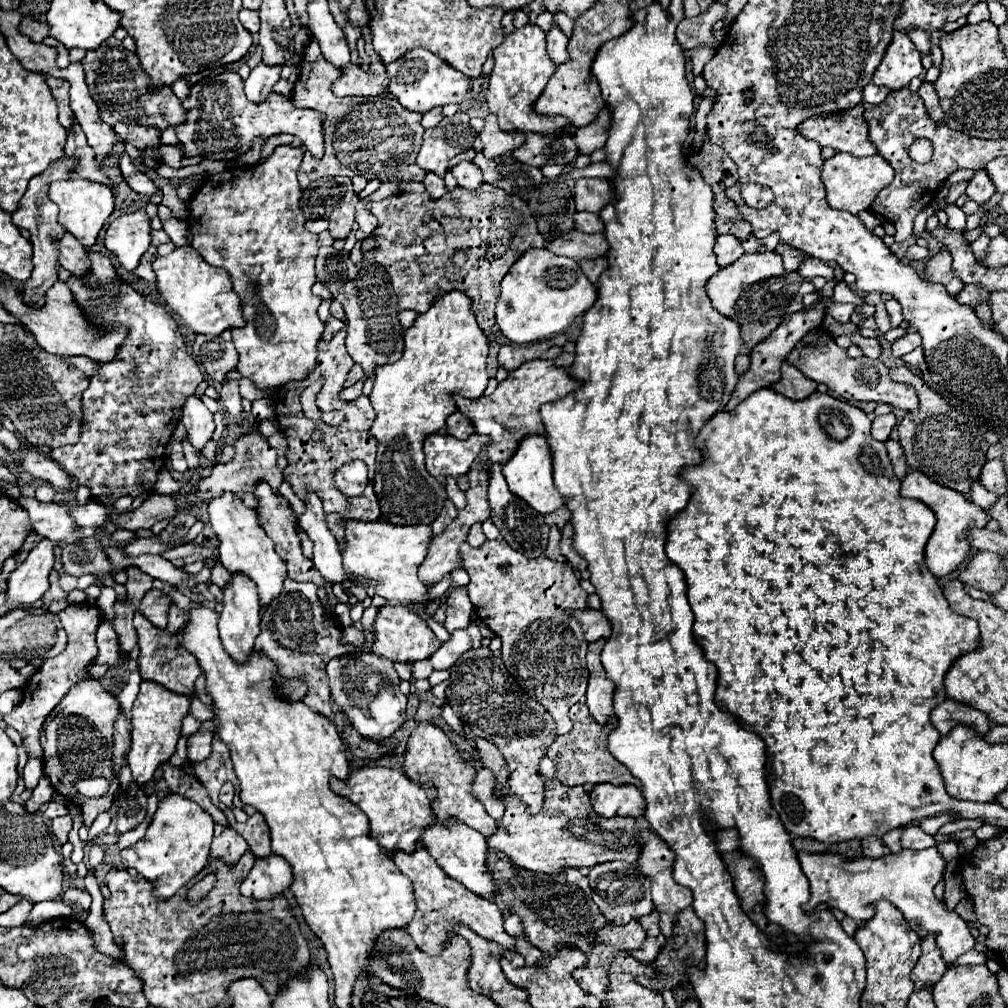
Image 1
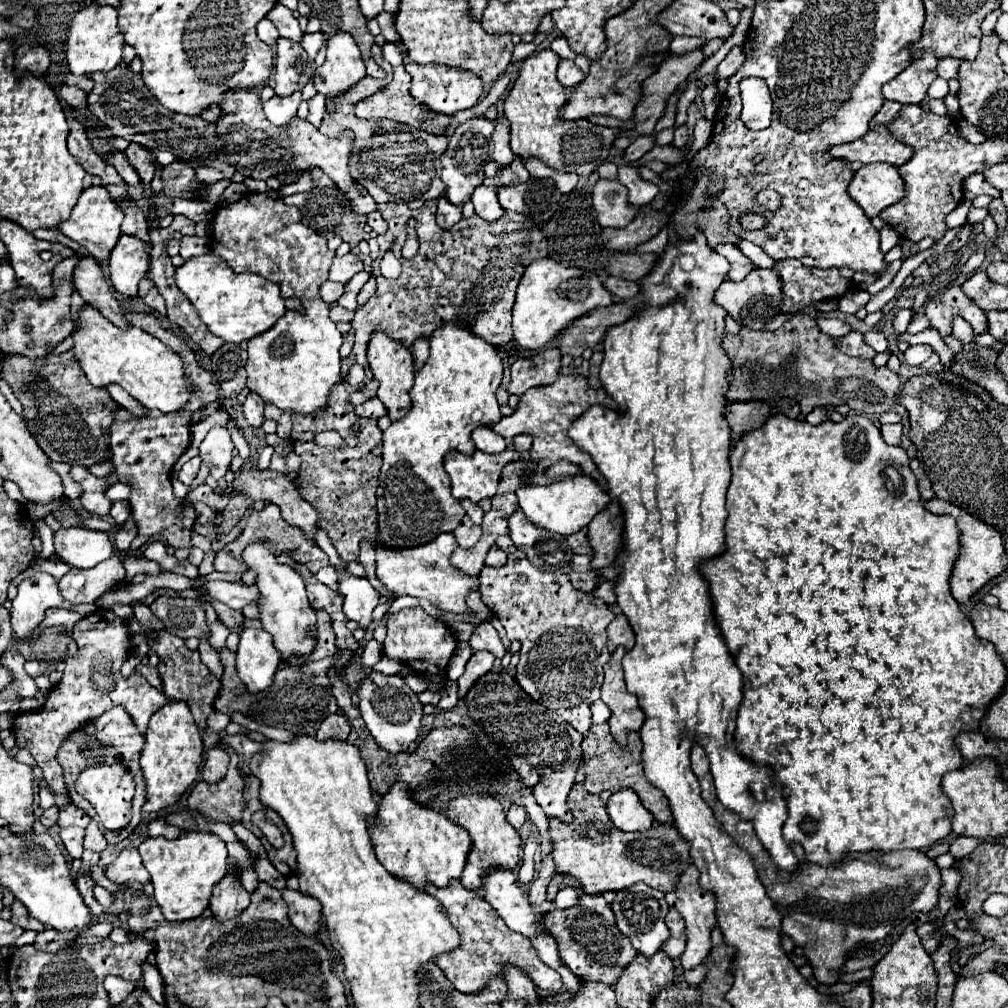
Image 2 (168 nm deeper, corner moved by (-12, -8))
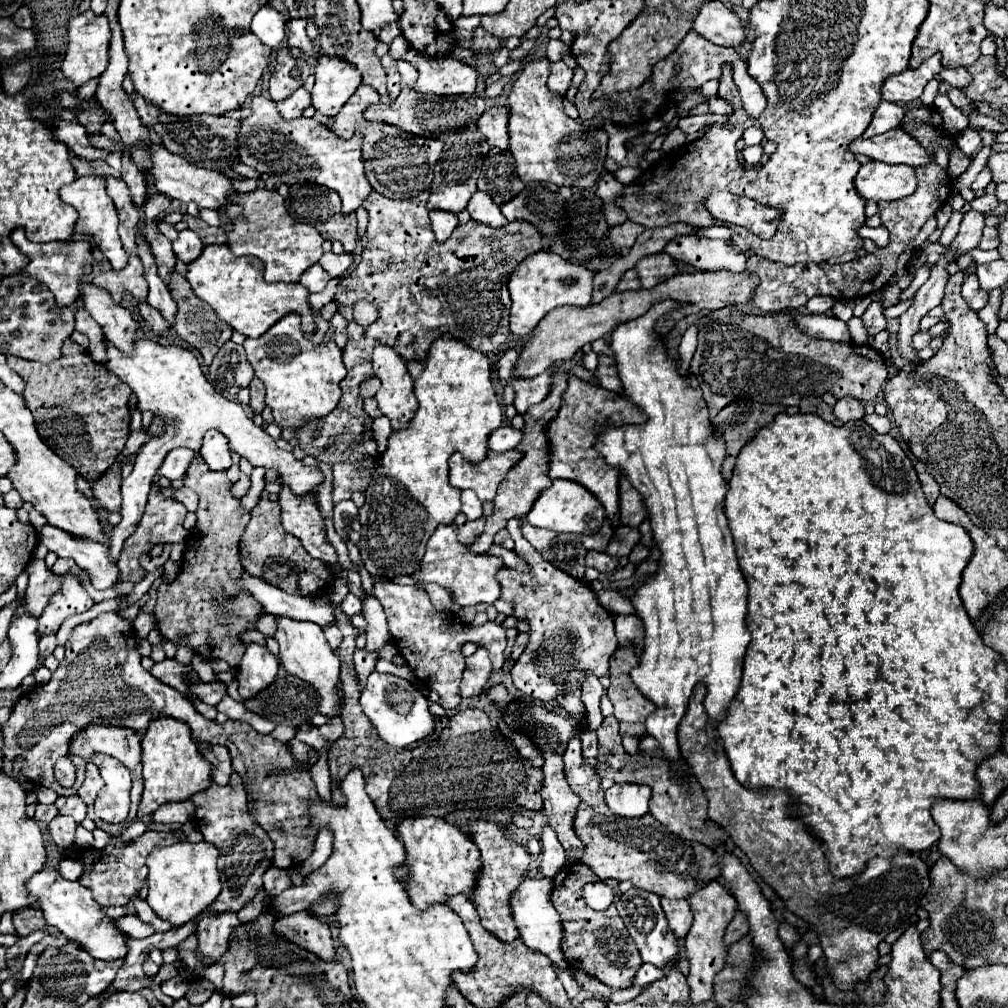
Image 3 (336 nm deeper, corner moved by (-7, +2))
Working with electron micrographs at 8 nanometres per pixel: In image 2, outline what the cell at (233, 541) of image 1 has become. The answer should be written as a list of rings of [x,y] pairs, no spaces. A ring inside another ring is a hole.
[[[268,541],[250,543],[244,549],[242,559],[246,567],[256,573],[254,587],[258,587],[260,591],[260,599],[258,599],[260,623],[272,635],[274,647],[280,651],[282,657],[288,657],[292,653],[298,653],[298,655],[310,653],[314,649],[314,637],[310,629],[316,623],[316,617],[314,617],[314,611],[310,609],[302,577],[290,565],[278,563],[276,555],[272,553],[272,547],[268,547]]]

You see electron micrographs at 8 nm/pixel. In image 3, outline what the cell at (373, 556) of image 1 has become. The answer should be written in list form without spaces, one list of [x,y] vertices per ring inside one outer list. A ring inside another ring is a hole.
[[[451,523],[451,525],[441,525],[435,529],[435,533],[431,535],[427,543],[427,553],[421,561],[421,571],[413,573],[413,577],[423,583],[437,583],[445,587],[451,593],[453,603],[461,607],[471,607],[479,603],[491,605],[493,601],[501,597],[497,571],[501,571],[503,567],[505,565],[499,557],[493,557],[489,553],[473,553],[469,547],[461,545],[457,541],[457,525]]]

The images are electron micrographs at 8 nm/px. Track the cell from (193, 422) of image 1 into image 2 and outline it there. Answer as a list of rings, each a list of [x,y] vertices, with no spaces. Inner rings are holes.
[[[214,425],[198,449],[200,449],[200,459],[210,469],[210,475],[214,479],[222,479],[230,467],[232,449],[234,449],[234,443],[232,443],[228,431],[220,425]]]

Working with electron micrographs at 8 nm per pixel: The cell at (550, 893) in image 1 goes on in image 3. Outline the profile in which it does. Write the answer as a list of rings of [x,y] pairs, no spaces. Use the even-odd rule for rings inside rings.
[[[579,877],[577,885],[563,881],[553,891],[555,901],[559,899],[557,911],[561,915],[563,929],[565,929],[565,937],[563,937],[565,957],[573,969],[581,969],[587,975],[599,979],[601,983],[605,983],[609,987],[627,989],[633,985],[633,977],[643,963],[639,957],[639,951],[637,951],[625,923],[621,921],[615,905],[611,905],[605,911],[595,911],[595,909],[587,907],[587,903],[581,895],[583,883],[585,881],[581,877]]]

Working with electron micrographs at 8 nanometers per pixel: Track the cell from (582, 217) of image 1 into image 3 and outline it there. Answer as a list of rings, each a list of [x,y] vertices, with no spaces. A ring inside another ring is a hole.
[[[625,221],[623,225],[619,227],[611,227],[609,231],[609,239],[613,243],[615,249],[621,249],[621,247],[633,247],[635,239],[639,237],[639,233],[643,231],[645,227],[633,223],[633,221]]]

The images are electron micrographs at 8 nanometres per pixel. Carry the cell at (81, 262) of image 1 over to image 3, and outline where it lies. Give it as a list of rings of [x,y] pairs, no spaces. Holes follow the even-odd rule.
[[[83,285],[83,303],[89,315],[103,327],[107,341],[119,351],[131,353],[133,341],[137,339],[137,323],[133,321],[131,313],[95,285]]]

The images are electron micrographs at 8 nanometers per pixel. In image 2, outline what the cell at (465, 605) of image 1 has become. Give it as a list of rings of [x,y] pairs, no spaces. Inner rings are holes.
[[[484,621],[484,623],[480,623],[480,625],[474,627],[474,633],[470,637],[470,645],[472,645],[474,651],[486,649],[486,651],[494,653],[494,657],[498,657],[498,659],[506,653],[504,645],[500,643],[500,637],[498,637],[496,629],[488,621]]]

